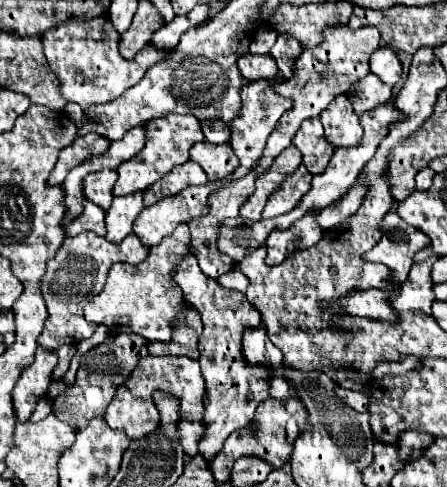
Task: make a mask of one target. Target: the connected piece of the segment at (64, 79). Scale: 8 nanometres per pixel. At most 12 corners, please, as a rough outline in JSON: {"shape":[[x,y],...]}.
{"shape":[[109,18],[69,20],[41,40],[61,96],[115,100],[171,50],[125,60]]}

